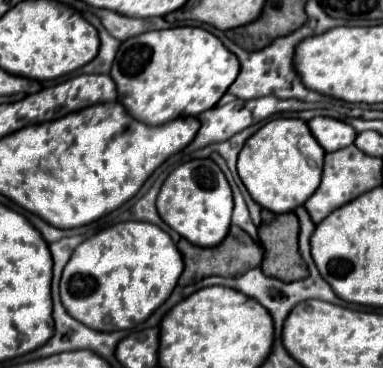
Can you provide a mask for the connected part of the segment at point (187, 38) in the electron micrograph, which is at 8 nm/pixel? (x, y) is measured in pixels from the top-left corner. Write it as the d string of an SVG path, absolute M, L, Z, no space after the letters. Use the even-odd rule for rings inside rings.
M195 26L145 32L125 40L111 68L119 102L143 124L159 126L175 118L197 117L215 108L239 74L239 60L219 38Z

